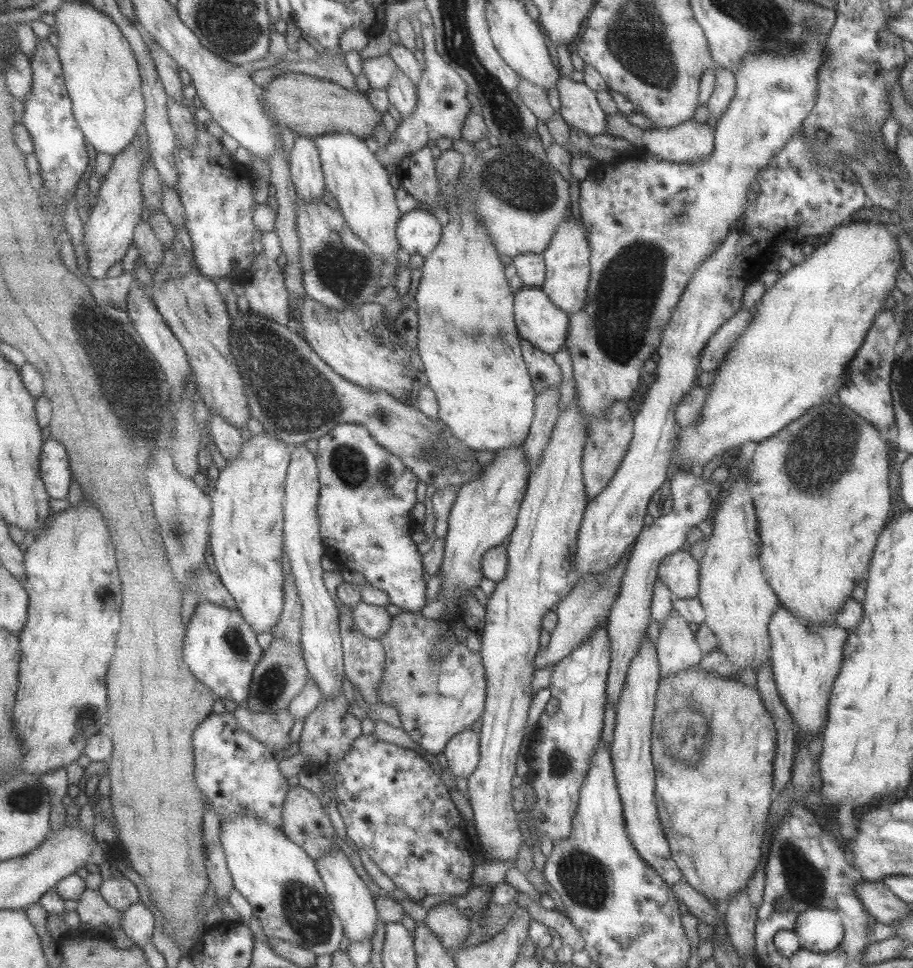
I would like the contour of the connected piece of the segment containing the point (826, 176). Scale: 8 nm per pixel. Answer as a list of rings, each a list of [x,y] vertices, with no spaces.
[[[798,130],[785,142],[782,149],[774,154],[773,158],[770,158],[768,165],[756,174],[760,190],[756,200],[746,202],[741,216],[734,222],[732,229],[718,242],[715,250],[712,250],[712,253],[697,267],[697,270],[693,271],[691,278],[687,281],[665,329],[661,332],[662,340],[655,350],[658,355],[655,380],[648,386],[639,411],[633,417],[632,440],[629,442],[625,456],[605,488],[597,496],[592,497],[591,502],[587,502],[583,511],[574,554],[574,565],[580,577],[607,574],[644,527],[644,516],[647,515],[646,508],[652,494],[670,475],[669,459],[673,455],[673,450],[671,450],[675,443],[673,439],[675,439],[676,429],[679,427],[675,420],[675,407],[694,387],[693,383],[699,375],[697,372],[699,356],[709,338],[719,329],[719,326],[733,317],[735,312],[741,310],[743,288],[751,280],[760,276],[771,256],[777,252],[779,245],[789,242],[802,244],[805,236],[818,237],[821,234],[830,234],[832,229],[849,221],[855,212],[868,204],[863,188],[847,165],[840,162],[814,162],[812,144],[822,143],[829,136],[824,130],[817,130],[814,137],[816,142],[810,142],[810,140],[806,140],[805,136],[802,136],[802,130]]]

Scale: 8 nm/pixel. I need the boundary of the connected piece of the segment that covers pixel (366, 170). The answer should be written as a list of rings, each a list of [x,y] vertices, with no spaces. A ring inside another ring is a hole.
[[[327,133],[316,136],[316,145],[323,162],[326,188],[340,204],[338,208],[346,216],[353,232],[363,239],[383,260],[382,275],[392,284],[399,262],[395,252],[402,248],[397,238],[397,227],[404,213],[395,200],[395,188],[389,182],[389,170],[364,139],[351,133]]]

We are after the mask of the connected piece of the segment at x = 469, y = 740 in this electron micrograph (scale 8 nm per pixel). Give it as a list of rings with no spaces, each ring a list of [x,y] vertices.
[[[470,728],[462,730],[448,741],[443,753],[446,756],[449,773],[467,778],[479,760],[477,733]]]

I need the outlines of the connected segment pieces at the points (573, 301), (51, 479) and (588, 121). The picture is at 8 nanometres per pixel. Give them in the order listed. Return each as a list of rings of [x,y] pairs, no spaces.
[[[570,213],[570,216],[555,229],[547,248],[541,254],[544,258],[545,274],[544,281],[539,287],[549,301],[568,316],[579,313],[583,303],[586,302],[586,288],[590,273],[586,236],[582,223],[575,223]]]
[[[49,438],[44,444],[41,472],[51,498],[67,498],[73,483],[72,463],[66,446]]]
[[[561,75],[556,89],[561,104],[557,112],[568,125],[590,137],[604,134],[604,120],[607,116],[586,84]]]

